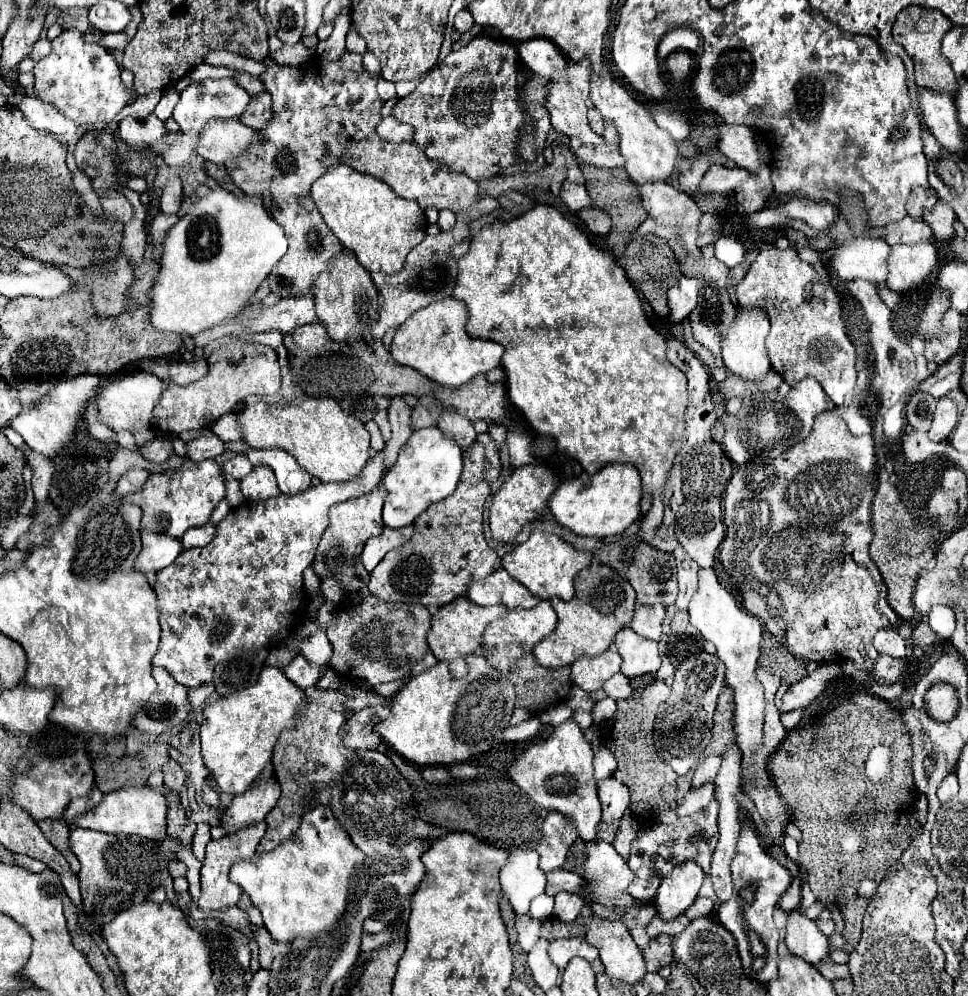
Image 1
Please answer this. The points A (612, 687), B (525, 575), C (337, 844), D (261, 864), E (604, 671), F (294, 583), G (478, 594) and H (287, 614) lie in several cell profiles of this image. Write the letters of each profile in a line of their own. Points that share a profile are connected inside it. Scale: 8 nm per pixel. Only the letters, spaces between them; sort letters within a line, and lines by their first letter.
A
B
C D
E
F H
G

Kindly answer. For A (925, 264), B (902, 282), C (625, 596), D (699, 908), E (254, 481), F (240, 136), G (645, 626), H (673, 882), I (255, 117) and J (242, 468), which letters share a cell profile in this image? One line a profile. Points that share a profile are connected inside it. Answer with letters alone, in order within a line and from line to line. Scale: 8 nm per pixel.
A B
C
D
E
F
G
H
I
J

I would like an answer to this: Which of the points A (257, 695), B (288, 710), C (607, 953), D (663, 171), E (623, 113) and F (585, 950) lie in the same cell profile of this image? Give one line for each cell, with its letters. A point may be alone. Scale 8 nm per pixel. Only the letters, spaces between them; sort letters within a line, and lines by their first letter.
A B
C
D E
F

